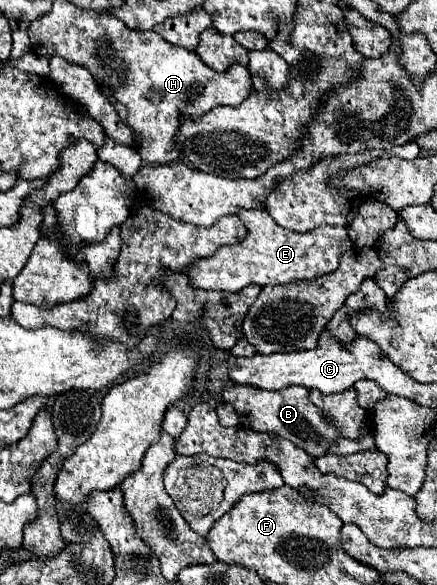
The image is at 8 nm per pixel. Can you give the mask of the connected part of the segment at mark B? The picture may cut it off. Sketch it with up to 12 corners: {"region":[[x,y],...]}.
{"region":[[231,383],[221,399],[245,427],[313,457],[339,439],[303,385]]}

